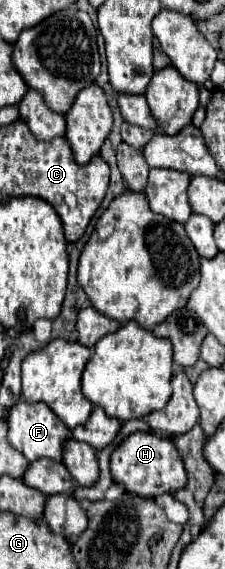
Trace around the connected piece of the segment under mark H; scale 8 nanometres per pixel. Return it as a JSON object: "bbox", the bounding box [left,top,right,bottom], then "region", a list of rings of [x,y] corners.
{"bbox":[111,432,187,498],"region":[[[135,432],[125,438],[111,456],[111,472],[117,484],[123,484],[127,492],[143,498],[155,498],[161,494],[171,494],[187,486],[185,464],[171,438],[163,438],[153,432]]]}

